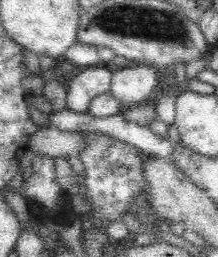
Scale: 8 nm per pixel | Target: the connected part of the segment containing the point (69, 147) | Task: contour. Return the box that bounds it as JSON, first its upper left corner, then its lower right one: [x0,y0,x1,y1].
[27,127,86,157]

